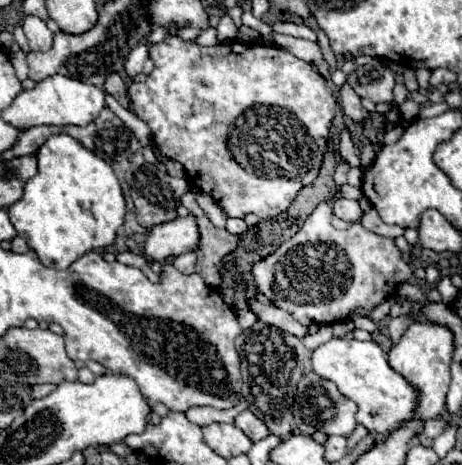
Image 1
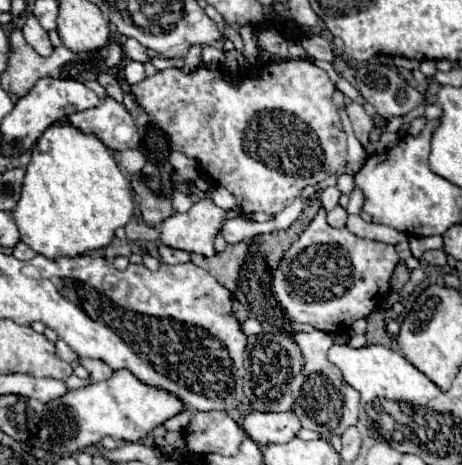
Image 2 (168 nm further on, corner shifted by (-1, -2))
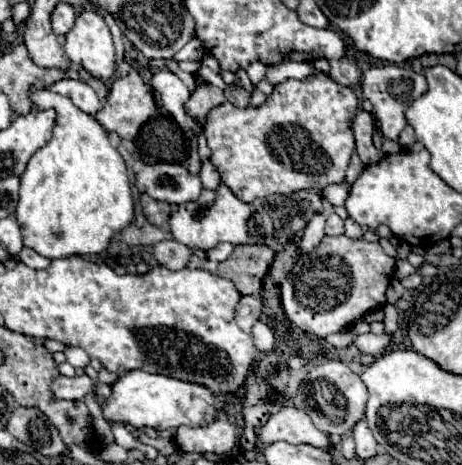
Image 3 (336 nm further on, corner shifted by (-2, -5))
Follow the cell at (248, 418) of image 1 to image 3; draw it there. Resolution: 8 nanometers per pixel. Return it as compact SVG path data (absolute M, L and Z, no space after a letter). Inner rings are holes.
M281 407L279 413L271 415L269 421L257 429L257 437L271 445L275 441L287 441L291 445L309 443L313 447L329 449L329 435L315 429L311 417L305 411L299 411L295 407Z

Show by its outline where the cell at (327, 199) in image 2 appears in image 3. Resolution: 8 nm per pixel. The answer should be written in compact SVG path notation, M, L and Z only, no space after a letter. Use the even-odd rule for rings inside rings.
M315 213L311 217L311 221L307 223L307 229L303 233L303 239L301 239L301 251L307 253L311 251L315 245L319 245L321 237L325 235L325 215L323 213Z

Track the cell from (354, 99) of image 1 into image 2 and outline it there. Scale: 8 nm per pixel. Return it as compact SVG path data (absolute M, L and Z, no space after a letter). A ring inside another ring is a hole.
M352 102L350 106L346 106L346 112L350 116L350 122L352 122L352 128L354 128L354 134L356 138L360 140L360 144L366 148L368 146L368 136L370 136L370 130L372 130L372 118L364 112L364 106L362 104L356 104Z

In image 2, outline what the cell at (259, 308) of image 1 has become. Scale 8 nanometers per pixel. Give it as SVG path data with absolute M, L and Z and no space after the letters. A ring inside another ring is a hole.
M316 330L316 332L298 332L294 340L304 354L304 368L294 378L294 384L292 384L292 398L294 398L292 410L302 420L302 428L316 430L324 438L332 434L340 436L346 428L358 422L360 392L354 390L350 384L346 384L340 368L326 358L328 348L334 344L334 336L328 332Z

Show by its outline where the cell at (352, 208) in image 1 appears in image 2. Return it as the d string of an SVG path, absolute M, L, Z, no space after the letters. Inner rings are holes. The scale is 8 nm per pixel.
M336 206L334 210L328 212L328 224L334 226L334 228L344 228L346 226L346 216L348 216L346 210L340 208L340 206Z

